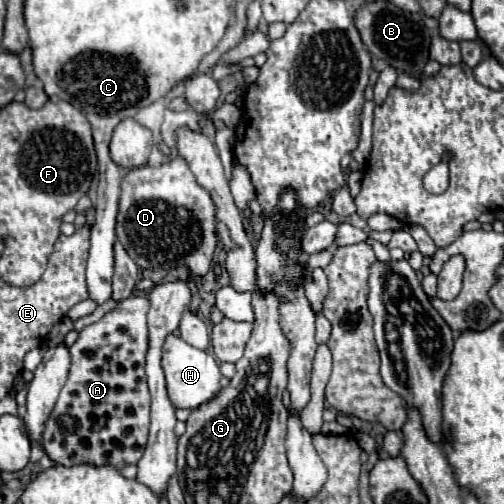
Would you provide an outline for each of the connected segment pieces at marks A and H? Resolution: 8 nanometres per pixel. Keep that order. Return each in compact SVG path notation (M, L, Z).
M130 296L122 300L114 310L104 314L102 320L86 326L78 340L70 348L70 372L68 380L58 396L58 402L50 414L44 430L44 450L54 464L112 464L122 470L126 464L136 464L148 442L150 426L150 394L144 374L144 358L148 350L148 326L146 326L148 298Z
M172 334L164 342L164 374L166 374L168 396L176 408L194 410L200 404L218 396L218 392L222 390L220 386L222 372L220 372L220 364L216 362L216 358L208 350L194 348L186 344L182 338L172 336Z

